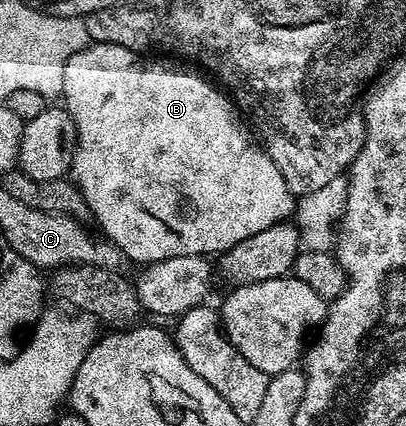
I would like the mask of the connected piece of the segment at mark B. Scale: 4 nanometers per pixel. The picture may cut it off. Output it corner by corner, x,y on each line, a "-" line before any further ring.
92,43
87,49
77,51
68,58
62,77
62,103
71,113
76,126
76,152
70,175
75,187
80,190
86,201
91,218
94,217
100,222
101,229
105,231
101,232
115,243
121,256
125,260
133,259
134,262
140,263
139,265
157,263
163,259
183,255
212,257
212,254
215,256
238,245
238,241
246,237
254,237
254,233
262,233
262,229
270,229
270,225
285,222
295,212
297,196
288,188
288,182
282,177
276,162
268,156
267,150
262,149
259,142
256,144
248,136
247,129
240,124
231,101
227,99
229,96
203,74
200,76
192,71
179,71
176,67
167,67
164,63
151,63
148,59
139,63
136,55
137,52
130,47
121,48
113,43

